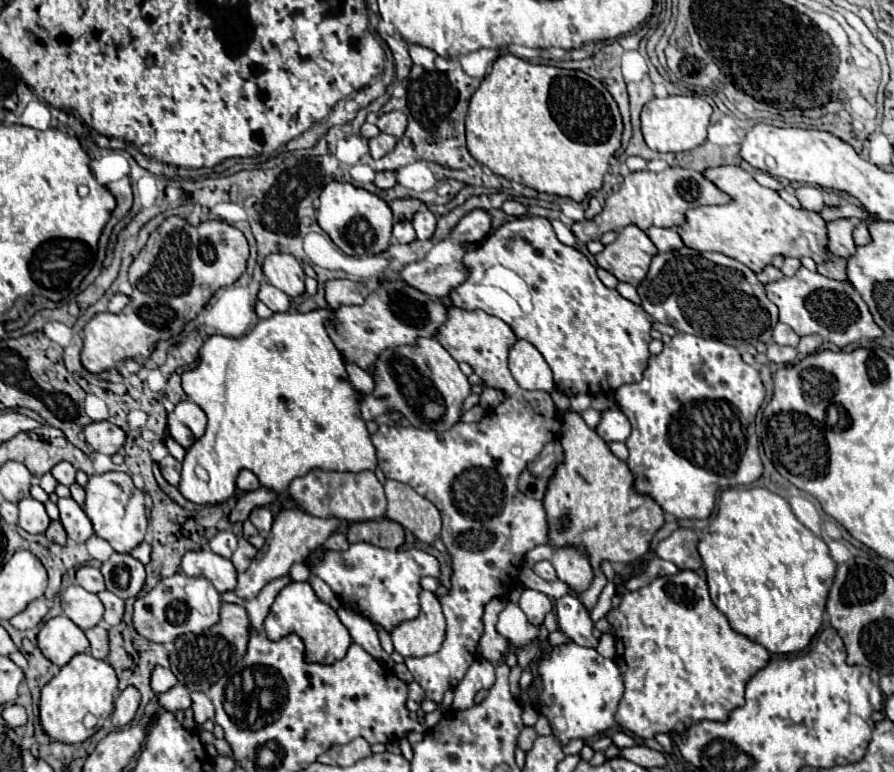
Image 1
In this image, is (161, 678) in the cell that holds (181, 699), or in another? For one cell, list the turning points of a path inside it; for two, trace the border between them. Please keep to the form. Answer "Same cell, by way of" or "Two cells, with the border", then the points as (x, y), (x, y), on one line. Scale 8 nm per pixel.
Two cells, with the border (158, 696), (162, 693), (167, 693), (170, 689), (172, 689), (172, 687), (174, 687), (174, 685), (177, 685), (179, 682)

